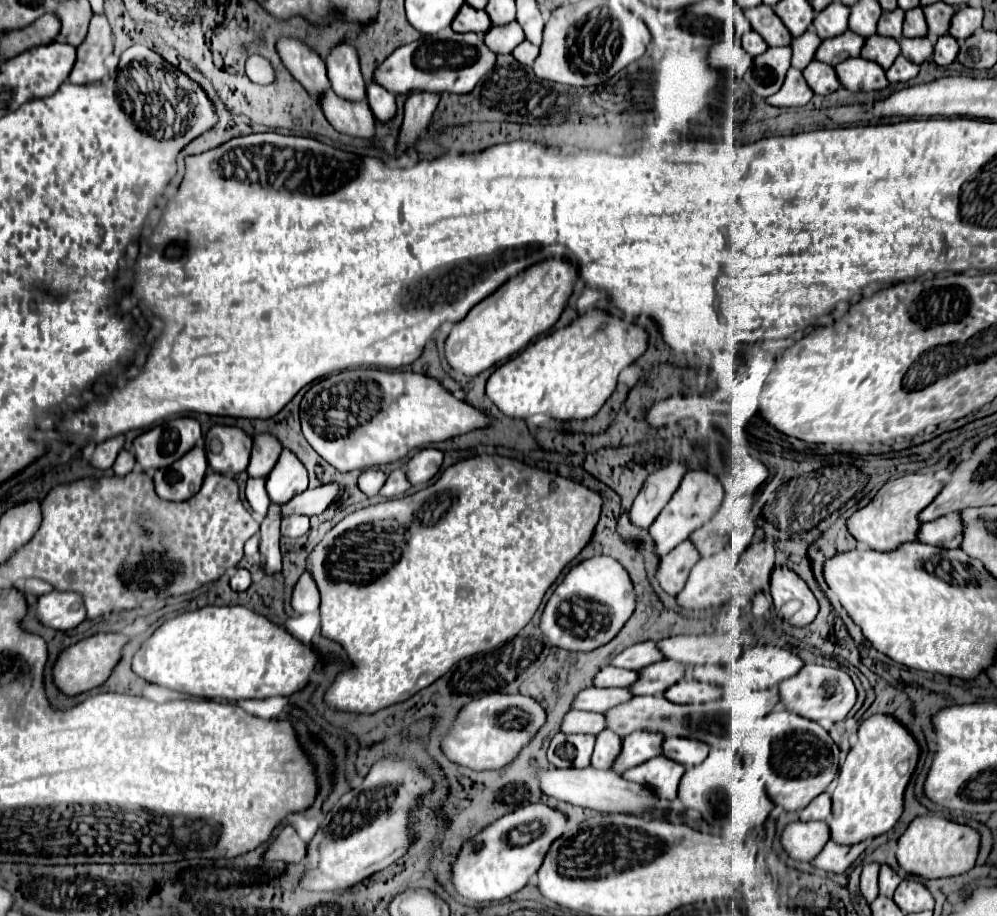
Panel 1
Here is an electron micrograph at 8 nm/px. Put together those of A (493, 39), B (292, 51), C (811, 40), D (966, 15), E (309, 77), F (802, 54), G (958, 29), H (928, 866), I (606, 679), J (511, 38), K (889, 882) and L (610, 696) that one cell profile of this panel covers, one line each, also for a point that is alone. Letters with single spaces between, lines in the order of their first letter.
A J
B E
C F
D G
H
I
K
L

